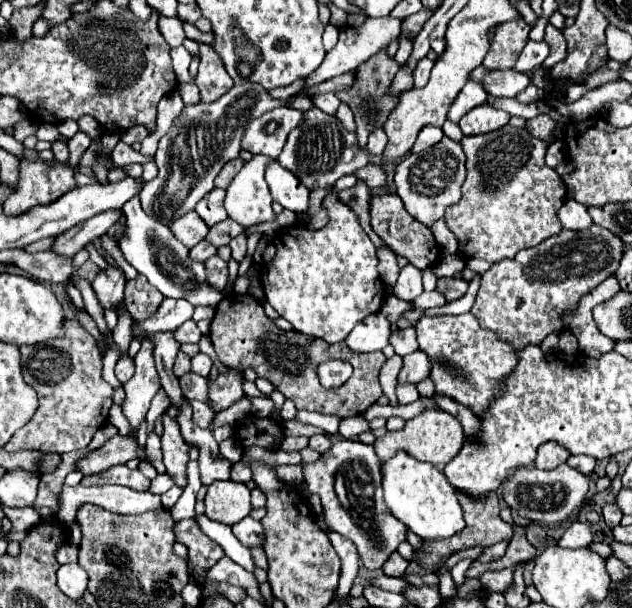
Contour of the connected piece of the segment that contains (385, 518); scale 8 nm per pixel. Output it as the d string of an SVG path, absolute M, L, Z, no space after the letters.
M340 439L316 463L302 465L302 469L308 491L318 493L322 499L328 527L352 539L360 553L362 565L370 571L378 571L398 549L398 545L406 541L408 529L398 519L394 519L394 515L390 515L390 509L384 503L382 471L380 461L374 455L374 447L360 441Z

